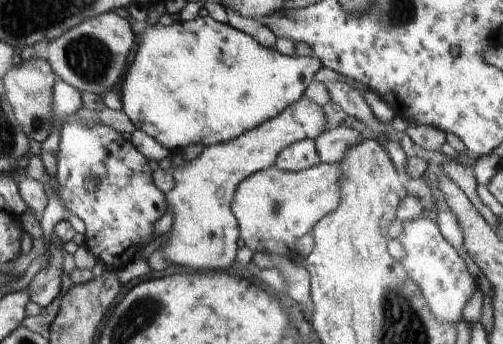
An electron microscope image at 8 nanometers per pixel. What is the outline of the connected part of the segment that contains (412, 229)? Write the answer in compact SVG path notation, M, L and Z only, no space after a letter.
M420 215L417 220L402 222L403 230L397 238L404 249L404 257L400 266L405 270L408 278L421 290L428 310L435 321L456 325L463 321L463 310L473 293L479 288L475 278L469 272L467 262L461 254L443 238L438 223L427 216Z

